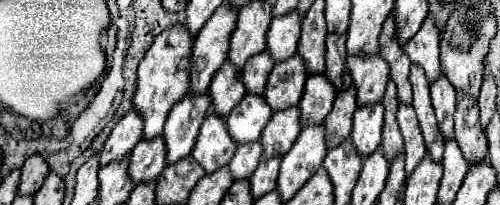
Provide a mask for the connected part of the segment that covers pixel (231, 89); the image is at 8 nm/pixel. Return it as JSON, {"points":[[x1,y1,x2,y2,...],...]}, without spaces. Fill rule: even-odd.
{"points":[[228,61,216,71,212,83,210,83,210,95,212,95,212,111,226,117,244,97,246,87,240,79,240,69,232,67]]}

